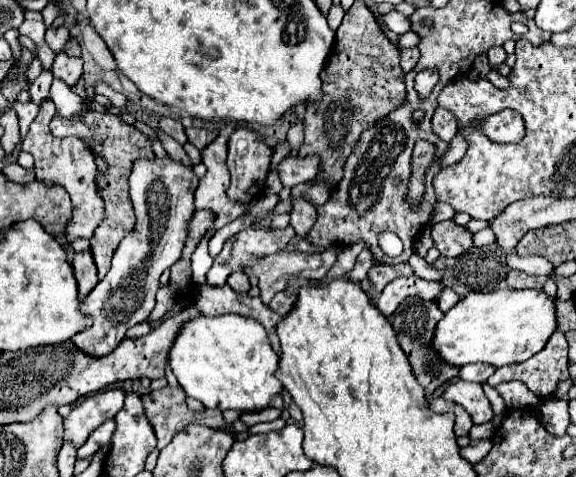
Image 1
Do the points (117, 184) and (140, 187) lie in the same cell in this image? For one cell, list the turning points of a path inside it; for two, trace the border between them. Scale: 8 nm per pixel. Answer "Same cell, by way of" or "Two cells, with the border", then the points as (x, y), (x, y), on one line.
Two cells, with the border (132, 218), (134, 210), (132, 200), (130, 199), (128, 179), (132, 172), (133, 164), (140, 159), (156, 158)

